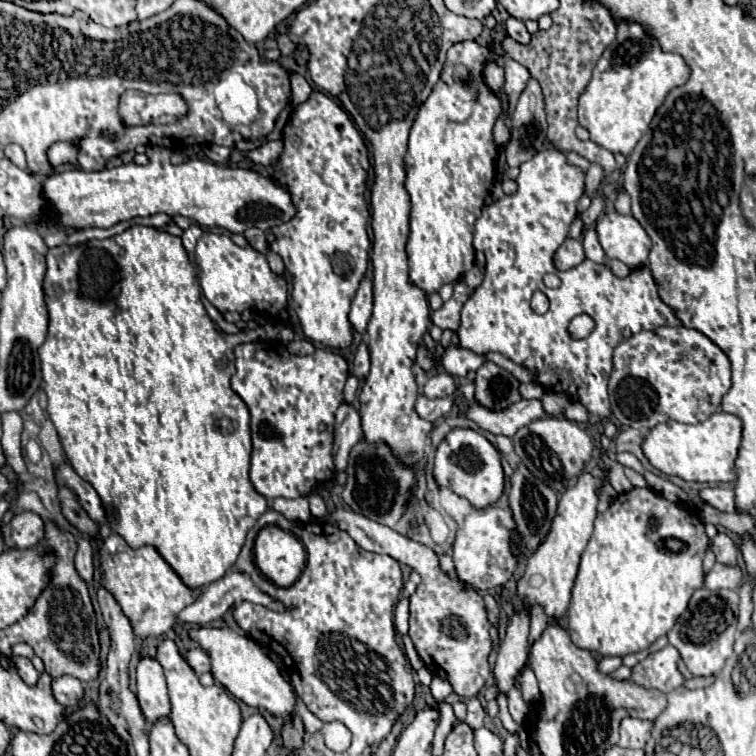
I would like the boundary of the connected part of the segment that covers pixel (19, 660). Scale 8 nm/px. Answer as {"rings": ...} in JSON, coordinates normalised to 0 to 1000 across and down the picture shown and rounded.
{"rings":[[[21,868],[19,870],[19,878],[21,878],[21,886],[24,886],[24,892],[26,892],[26,897],[34,902],[34,905],[40,905],[40,907],[45,907],[48,902],[50,902],[50,889],[48,889],[48,884],[42,881],[42,876],[37,873],[37,870],[29,870],[29,868]]]}

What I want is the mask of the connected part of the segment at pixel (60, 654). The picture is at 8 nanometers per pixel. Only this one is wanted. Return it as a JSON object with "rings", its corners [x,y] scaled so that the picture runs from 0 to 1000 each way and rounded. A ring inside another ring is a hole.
{"rings":[[[61,690],[61,709],[58,709],[58,722],[66,722],[74,730],[74,749],[69,754],[69,772],[53,786],[53,791],[48,794],[45,804],[37,810],[37,815],[32,815],[26,823],[16,825],[8,831],[8,841],[19,849],[34,849],[45,857],[48,868],[56,870],[61,889],[69,897],[77,894],[98,894],[108,902],[124,902],[135,886],[132,881],[132,847],[130,847],[130,831],[127,831],[127,812],[116,788],[116,778],[111,772],[111,767],[103,762],[103,757],[98,754],[98,733],[101,733],[101,714],[95,706],[74,698],[71,693]]]}

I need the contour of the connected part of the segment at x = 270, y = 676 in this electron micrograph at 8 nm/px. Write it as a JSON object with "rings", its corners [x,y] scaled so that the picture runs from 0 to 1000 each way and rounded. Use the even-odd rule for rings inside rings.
{"rings":[[[254,831],[249,833],[249,841],[267,854],[270,862],[278,868],[280,892],[288,897],[288,902],[315,926],[325,929],[328,934],[354,939],[357,944],[368,944],[376,952],[389,944],[392,921],[384,913],[384,905],[370,894],[368,881],[347,862],[347,857],[325,844],[323,839],[315,839],[304,831]]]}

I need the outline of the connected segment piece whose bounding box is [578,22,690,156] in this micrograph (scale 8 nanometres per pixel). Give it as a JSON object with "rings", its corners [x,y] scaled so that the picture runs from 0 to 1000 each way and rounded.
{"rings":[[[817,29],[815,53],[794,74],[775,122],[765,130],[765,161],[778,172],[783,188],[810,204],[831,206],[854,175],[865,148],[876,140],[881,124],[905,111],[910,101],[913,90],[902,74],[876,69],[870,53],[857,48],[847,32]]]}

